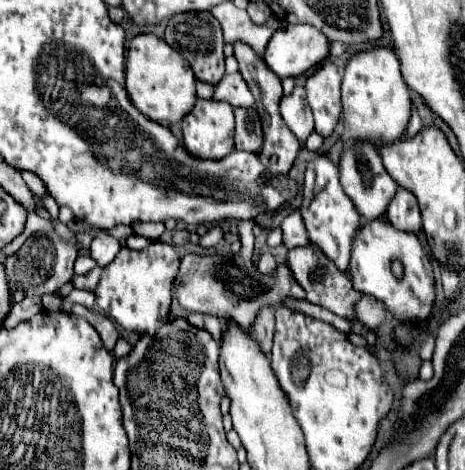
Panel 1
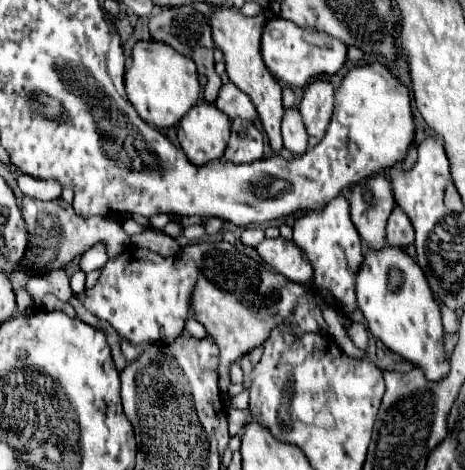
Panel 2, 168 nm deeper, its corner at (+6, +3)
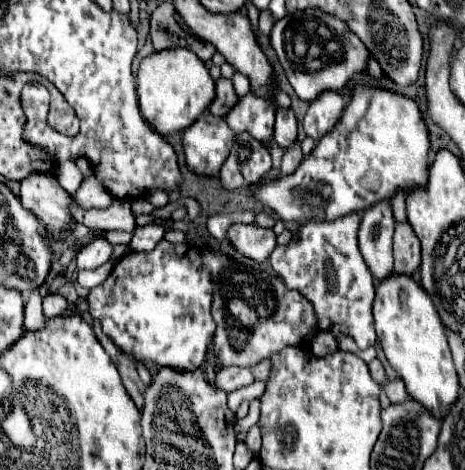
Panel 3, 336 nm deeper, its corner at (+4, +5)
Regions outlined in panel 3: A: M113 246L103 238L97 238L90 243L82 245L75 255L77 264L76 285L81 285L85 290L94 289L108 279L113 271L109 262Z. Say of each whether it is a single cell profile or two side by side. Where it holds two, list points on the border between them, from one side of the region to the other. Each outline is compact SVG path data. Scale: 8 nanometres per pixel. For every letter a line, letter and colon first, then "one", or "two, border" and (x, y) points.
A: two, border (108, 262), (95, 268), (78, 270)

